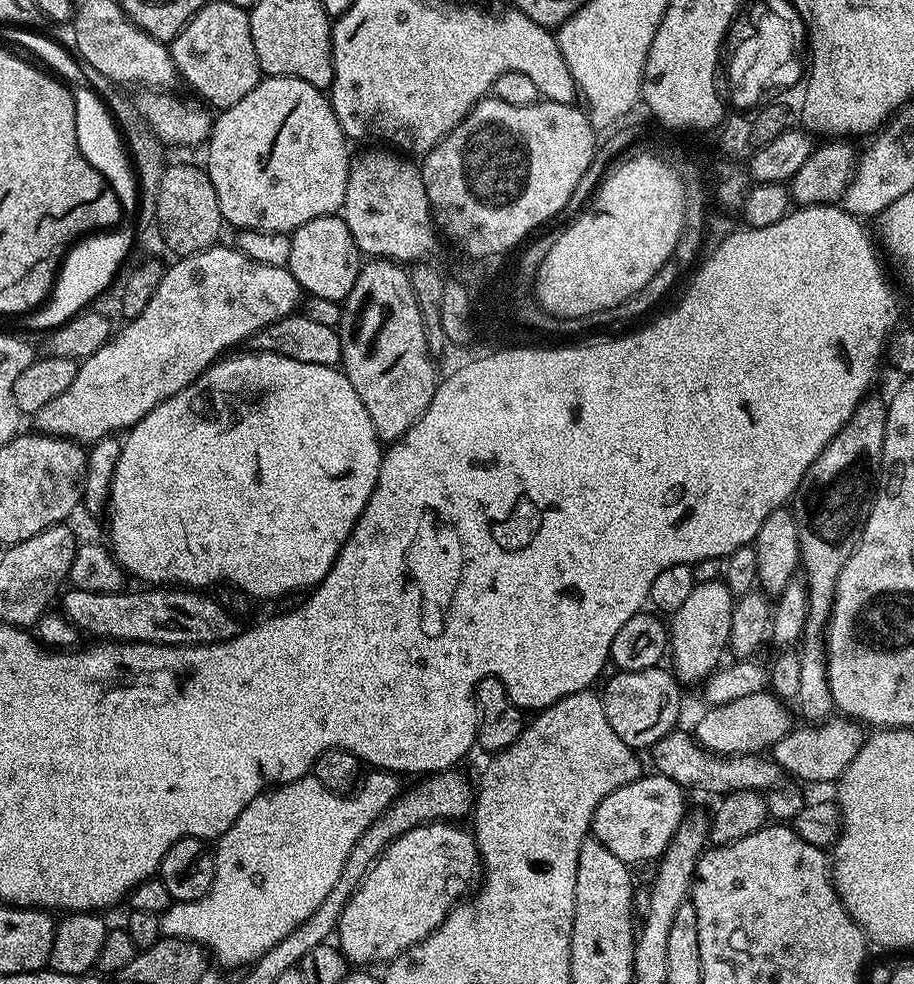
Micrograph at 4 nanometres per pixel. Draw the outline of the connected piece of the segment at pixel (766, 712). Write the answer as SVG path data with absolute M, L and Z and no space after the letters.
M769 691L752 693L709 707L694 729L694 735L705 751L715 755L757 755L771 749L791 731L794 721L785 708L783 701Z

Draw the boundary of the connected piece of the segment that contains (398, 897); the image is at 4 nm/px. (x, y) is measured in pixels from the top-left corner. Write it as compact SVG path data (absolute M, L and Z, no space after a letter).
M456 822L420 824L388 844L382 855L372 863L358 890L354 890L346 902L336 924L334 936L345 961L352 963L353 960L356 966L383 965L392 961L426 939L447 918L448 912L469 895L470 889L482 876L482 854L476 848L475 835L467 827L460 827L464 826Z

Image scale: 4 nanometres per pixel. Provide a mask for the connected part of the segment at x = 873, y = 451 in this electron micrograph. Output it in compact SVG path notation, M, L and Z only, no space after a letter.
M876 394L869 395L856 407L856 413L850 422L824 447L818 458L806 470L800 487L790 504L790 510L796 515L798 538L800 539L800 562L802 576L808 586L808 621L804 624L802 645L804 652L799 653L802 662L800 686L794 701L794 708L800 711L801 721L823 722L833 715L834 705L830 686L828 685L828 654L826 651L826 625L832 611L832 602L836 598L838 574L842 574L842 566L854 554L858 542L862 538L862 530L866 526L866 518L870 518L872 501L876 495L876 482L880 474L882 446L886 438L886 414L888 405Z

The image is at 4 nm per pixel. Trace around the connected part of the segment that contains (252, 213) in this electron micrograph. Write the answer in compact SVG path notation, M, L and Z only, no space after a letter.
M264 76L242 102L234 102L234 106L223 109L212 121L212 135L206 141L208 148L208 164L206 171L210 182L214 182L214 194L218 194L218 206L224 216L225 225L236 227L236 230L249 228L259 232L287 232L296 231L298 226L306 226L306 222L314 222L314 218L337 215L343 209L346 198L346 178L348 177L348 165L350 163L350 151L348 152L349 137L345 136L342 126L332 109L332 101L321 89L316 88L310 82L293 76Z

